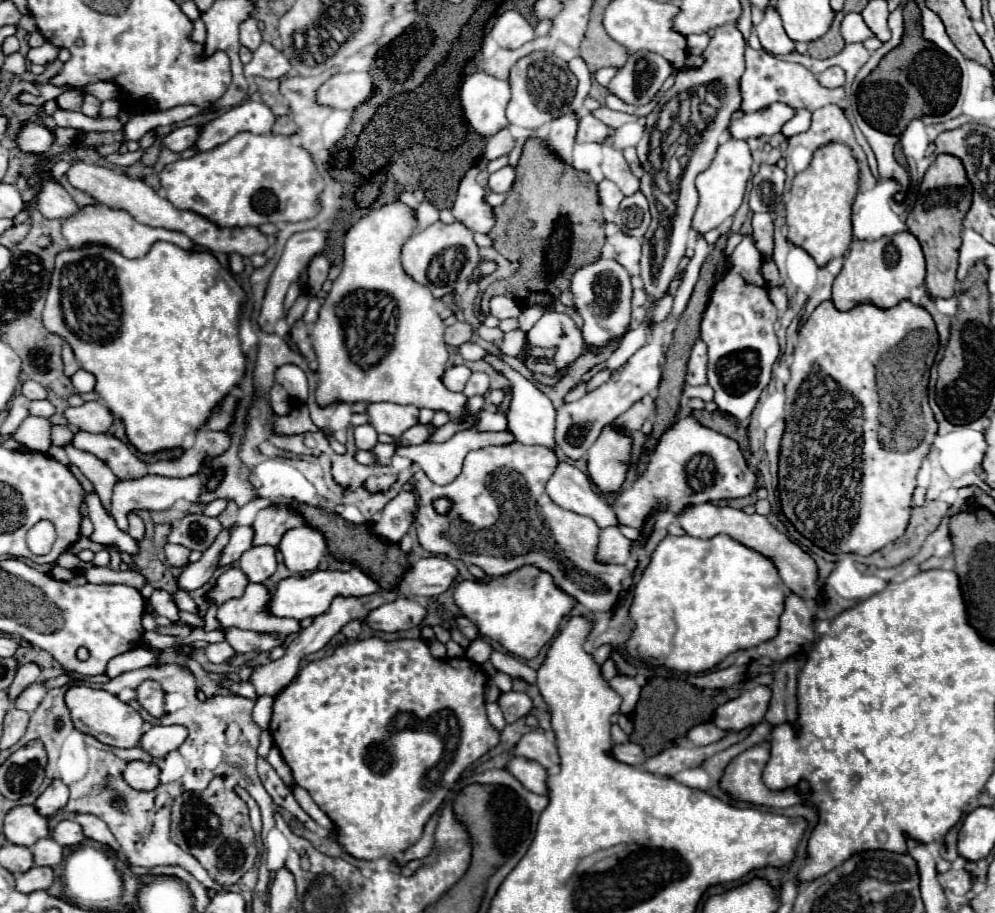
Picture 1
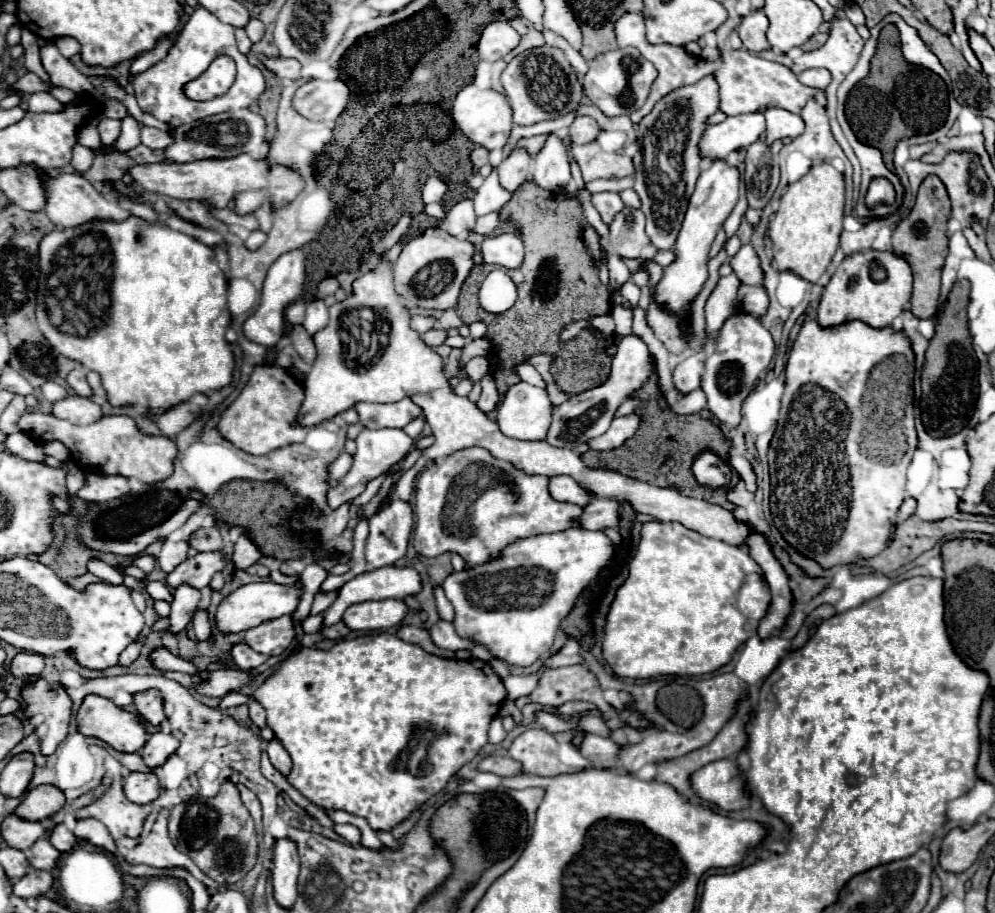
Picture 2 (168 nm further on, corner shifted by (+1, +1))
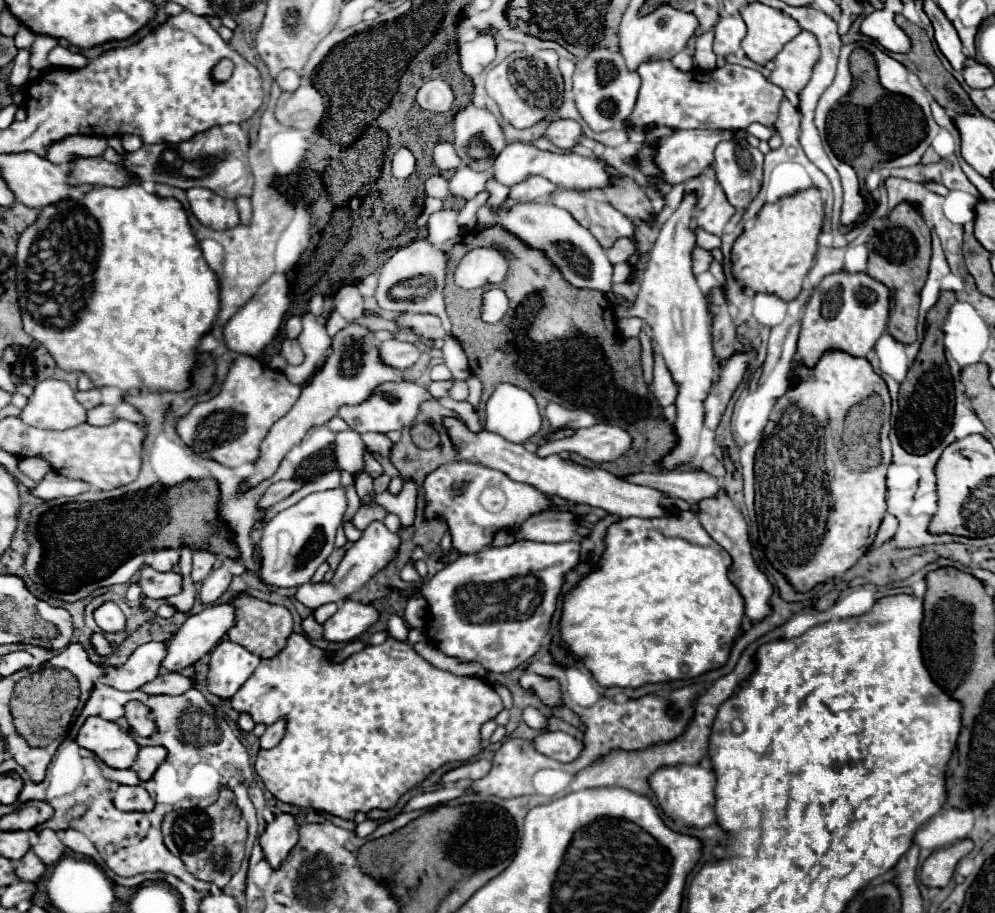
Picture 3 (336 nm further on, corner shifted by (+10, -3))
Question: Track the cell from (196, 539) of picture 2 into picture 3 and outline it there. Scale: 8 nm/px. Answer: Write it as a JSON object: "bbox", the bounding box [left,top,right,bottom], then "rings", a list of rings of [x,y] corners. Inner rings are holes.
{"bbox":[192,550,216,582],"rings":[[[198,550],[194,552],[194,568],[192,568],[192,580],[194,582],[202,582],[210,572],[212,572],[212,566],[216,562],[216,556],[210,554],[210,552],[204,552],[204,550]]]}

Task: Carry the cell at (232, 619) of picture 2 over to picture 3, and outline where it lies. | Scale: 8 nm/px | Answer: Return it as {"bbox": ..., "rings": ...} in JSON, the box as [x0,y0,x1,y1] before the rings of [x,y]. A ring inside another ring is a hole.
{"bbox":[162,604,234,672],"rings":[[[214,604],[208,606],[206,610],[192,614],[184,620],[184,624],[170,634],[168,642],[166,642],[166,658],[162,660],[162,668],[170,670],[170,672],[178,672],[186,666],[192,666],[196,660],[200,660],[202,656],[206,656],[208,652],[212,652],[212,648],[220,642],[220,638],[234,626],[234,606],[232,604]]]}

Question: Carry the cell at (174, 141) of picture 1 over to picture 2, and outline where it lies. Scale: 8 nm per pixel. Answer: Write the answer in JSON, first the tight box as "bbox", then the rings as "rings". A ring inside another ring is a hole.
{"bbox":[141,126,173,148],"rings":[[[145,126],[141,130],[141,144],[149,146],[149,148],[167,148],[173,144],[173,134]]]}

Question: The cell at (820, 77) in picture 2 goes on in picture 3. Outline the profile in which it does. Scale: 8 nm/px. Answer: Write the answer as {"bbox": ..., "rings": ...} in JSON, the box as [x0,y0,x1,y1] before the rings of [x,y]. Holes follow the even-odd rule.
{"bbox":[768,30,820,106],"rings":[[[800,30],[774,58],[774,70],[768,80],[784,91],[785,98],[794,106],[799,104],[799,93],[810,82],[812,70],[820,58],[820,46],[814,34]]]}

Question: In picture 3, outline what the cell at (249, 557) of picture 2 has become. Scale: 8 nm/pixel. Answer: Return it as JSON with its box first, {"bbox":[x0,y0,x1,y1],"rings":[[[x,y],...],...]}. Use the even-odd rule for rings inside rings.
{"bbox":[200,566,232,604],"rings":[[[222,566],[218,570],[214,570],[202,584],[200,584],[200,600],[204,604],[214,604],[222,594],[224,590],[228,588],[232,580],[232,574],[228,570],[228,566]]]}

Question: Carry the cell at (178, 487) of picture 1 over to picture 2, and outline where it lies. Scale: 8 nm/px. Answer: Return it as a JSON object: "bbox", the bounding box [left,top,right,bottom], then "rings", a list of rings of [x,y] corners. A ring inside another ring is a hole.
{"bbox":[77,474,129,502],"rings":[[[89,474],[87,484],[77,492],[79,498],[91,502],[111,502],[129,494],[129,478],[107,476],[107,474]]]}

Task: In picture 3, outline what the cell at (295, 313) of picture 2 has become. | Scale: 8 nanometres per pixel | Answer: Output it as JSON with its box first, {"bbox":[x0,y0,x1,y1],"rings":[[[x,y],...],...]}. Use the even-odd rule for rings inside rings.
{"bbox":[286,316,302,338],"rings":[[[290,316],[286,322],[286,334],[288,338],[298,338],[302,332],[302,320],[298,316]]]}

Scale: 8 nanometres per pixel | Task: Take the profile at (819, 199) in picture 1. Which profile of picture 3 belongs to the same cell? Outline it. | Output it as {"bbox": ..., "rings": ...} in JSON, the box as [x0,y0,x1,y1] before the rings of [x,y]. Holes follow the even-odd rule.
{"bbox":[730,188,822,300],"rings":[[[810,188],[792,196],[786,196],[774,204],[764,204],[762,210],[756,216],[756,224],[748,230],[744,230],[730,252],[730,262],[732,262],[732,276],[744,286],[750,288],[754,292],[762,292],[762,294],[774,294],[780,300],[794,300],[800,290],[802,290],[802,280],[806,278],[814,254],[816,254],[816,238],[820,234],[822,228],[822,200],[820,200],[820,190]]]}

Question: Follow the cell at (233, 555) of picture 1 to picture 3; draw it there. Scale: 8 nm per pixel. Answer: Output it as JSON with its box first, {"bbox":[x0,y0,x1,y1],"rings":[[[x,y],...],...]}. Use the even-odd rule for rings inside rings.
{"bbox":[140,566,182,600],"rings":[[[146,566],[140,570],[140,588],[146,598],[166,600],[182,590],[182,576],[176,572],[158,572]]]}

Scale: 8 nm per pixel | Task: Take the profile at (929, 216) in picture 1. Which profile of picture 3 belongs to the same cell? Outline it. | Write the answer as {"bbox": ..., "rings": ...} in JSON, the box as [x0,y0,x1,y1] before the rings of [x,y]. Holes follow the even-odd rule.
{"bbox":[866,204,930,344],"rings":[[[900,204],[882,222],[884,226],[868,240],[868,268],[866,274],[888,286],[890,290],[890,318],[888,334],[898,342],[912,344],[916,340],[916,316],[920,290],[928,276],[930,266],[930,228],[922,222],[920,214],[908,206]]]}

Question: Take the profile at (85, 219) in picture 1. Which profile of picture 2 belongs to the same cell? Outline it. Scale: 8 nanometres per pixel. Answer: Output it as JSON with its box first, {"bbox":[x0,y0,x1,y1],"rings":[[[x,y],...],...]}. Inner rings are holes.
{"bbox":[41,174,143,228],"rings":[[[59,174],[53,180],[47,180],[45,176],[41,176],[41,180],[45,180],[45,188],[49,194],[47,206],[45,206],[45,214],[49,216],[49,220],[55,226],[61,228],[73,228],[73,226],[81,226],[85,222],[93,222],[93,220],[111,220],[111,222],[123,222],[129,216],[143,216],[143,204],[141,202],[133,202],[133,206],[123,200],[107,200],[103,194],[99,194],[81,174]]]}

